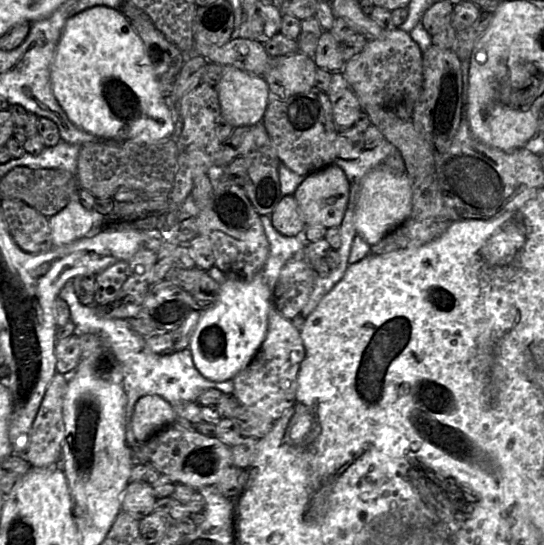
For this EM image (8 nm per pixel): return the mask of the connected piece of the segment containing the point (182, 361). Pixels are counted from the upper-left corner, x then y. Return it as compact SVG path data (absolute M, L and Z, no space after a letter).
M68 281L59 293L70 308L71 321L81 334L98 334L106 341L114 360L122 371L122 384L126 395L125 435L134 435L131 418L136 402L146 395L159 395L171 405L180 401L196 401L206 389L217 389L226 395L234 391L233 380L214 382L205 378L195 367L190 349L175 351L171 355L153 353L146 345L145 338L133 331L126 319L114 319L101 316L96 306L86 306L79 301L73 281Z

